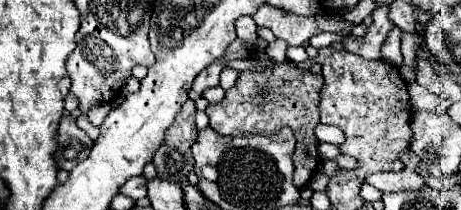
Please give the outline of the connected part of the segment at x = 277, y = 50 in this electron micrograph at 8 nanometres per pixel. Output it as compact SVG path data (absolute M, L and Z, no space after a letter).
M276 39L275 41L268 44L265 52L273 60L278 62L283 62L286 60L286 51L288 44L281 39Z

